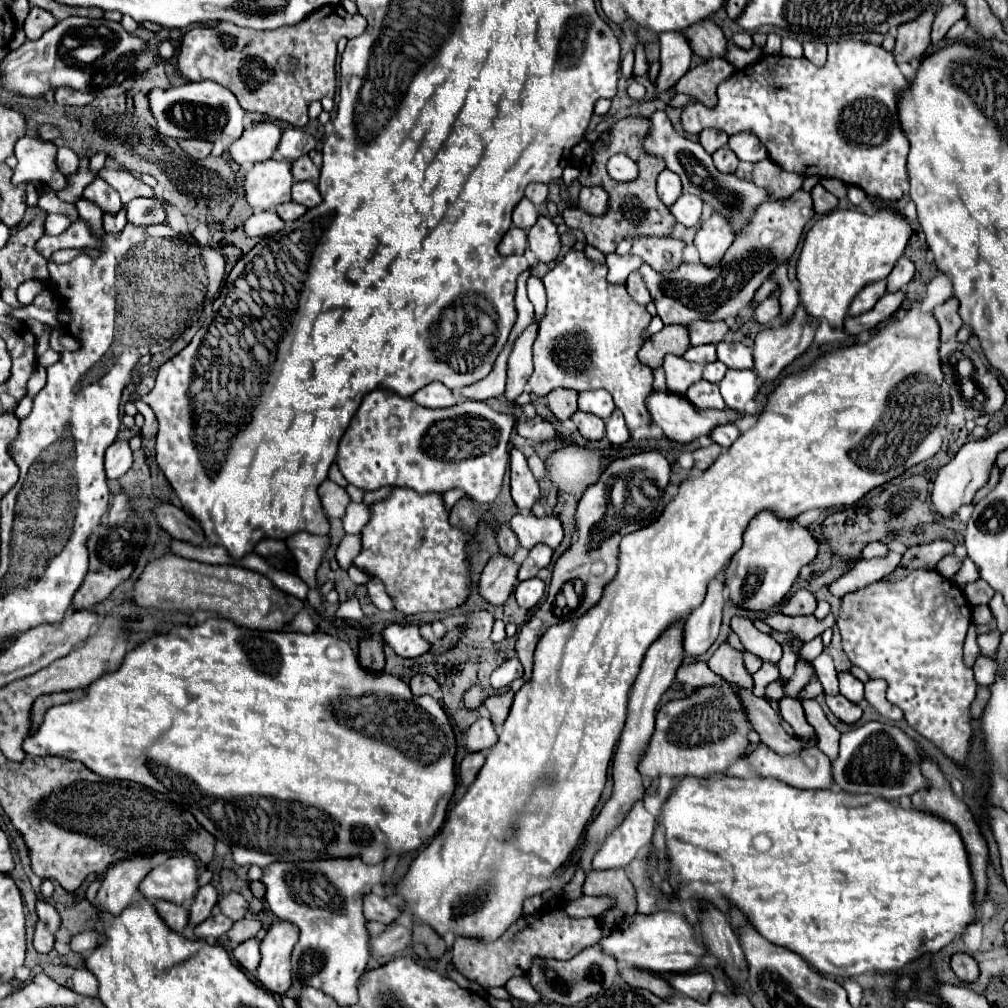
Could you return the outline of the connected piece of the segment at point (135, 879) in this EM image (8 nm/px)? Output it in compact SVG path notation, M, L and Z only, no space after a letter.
M141 857L115 863L105 873L101 887L97 891L97 913L119 915L131 903L133 895L137 893L137 885L147 871L151 871L151 863Z

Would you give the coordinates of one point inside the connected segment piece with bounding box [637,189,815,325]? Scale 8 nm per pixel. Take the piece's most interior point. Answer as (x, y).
(694, 292)

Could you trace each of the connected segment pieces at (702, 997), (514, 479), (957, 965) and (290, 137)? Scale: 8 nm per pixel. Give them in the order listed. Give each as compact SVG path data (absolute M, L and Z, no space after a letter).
M707 971L701 973L679 973L671 977L671 987L677 993L683 993L691 999L697 999L701 1003L707 1003L709 997L715 993L715 985L713 985L713 977Z
M511 451L511 495L521 511L529 511L539 501L539 483L535 481L521 451Z
M955 953L951 957L951 969L963 983L973 983L979 979L977 961L967 953Z
M293 127L283 129L283 135L277 147L277 155L287 161L293 161L305 153L307 153L307 133L301 129L293 129Z

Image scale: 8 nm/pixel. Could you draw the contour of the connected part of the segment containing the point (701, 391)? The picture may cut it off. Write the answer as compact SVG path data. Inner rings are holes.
M703 379L695 385L691 385L691 389L687 393L687 399L697 409L725 409L725 401L719 393L719 385L703 381Z

